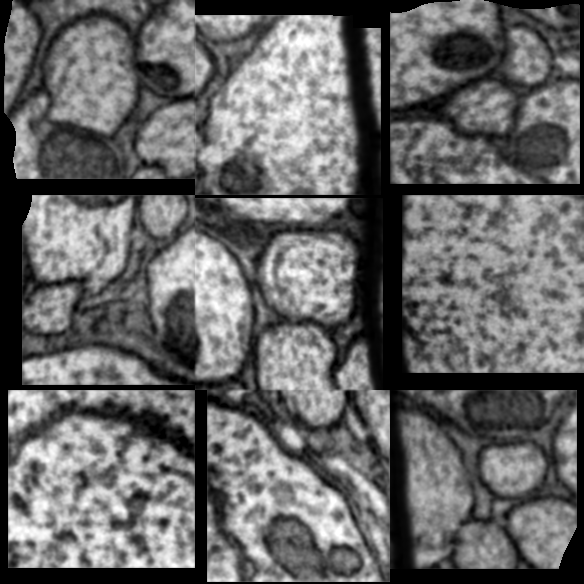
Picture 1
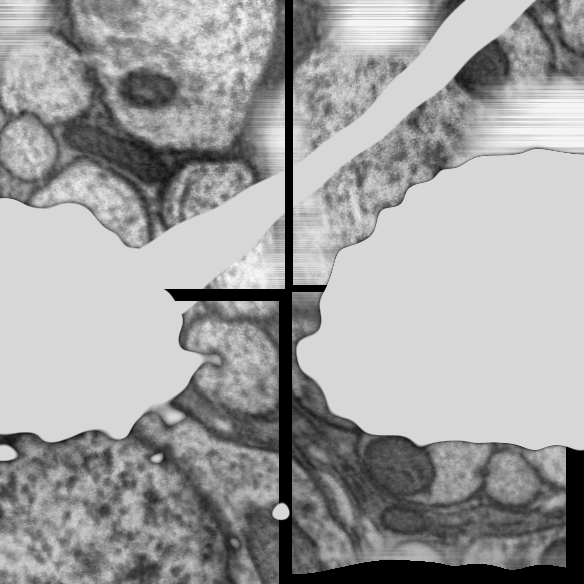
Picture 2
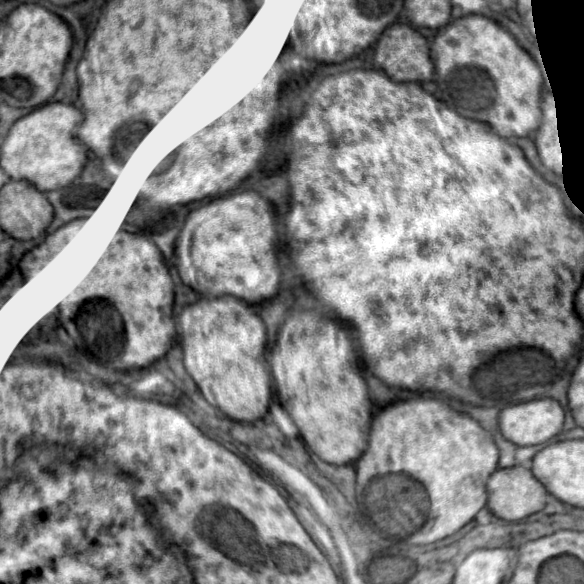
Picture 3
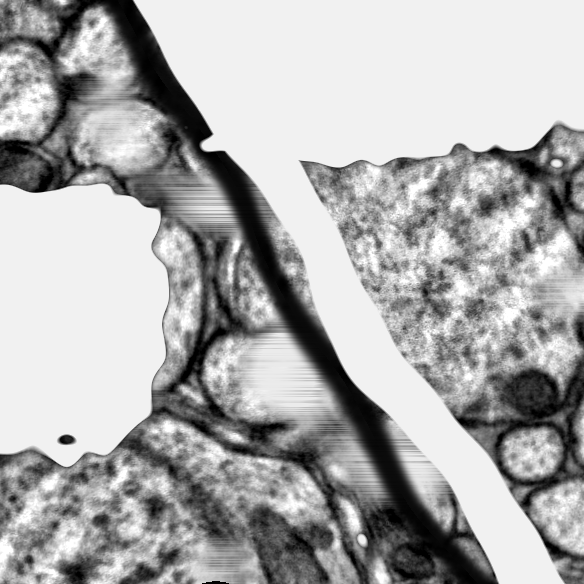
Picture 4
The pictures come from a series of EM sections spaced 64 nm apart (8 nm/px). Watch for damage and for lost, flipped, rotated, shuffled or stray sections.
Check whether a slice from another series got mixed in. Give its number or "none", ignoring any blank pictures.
none

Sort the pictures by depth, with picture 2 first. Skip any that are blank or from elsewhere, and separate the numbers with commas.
2, 4, 1, 3

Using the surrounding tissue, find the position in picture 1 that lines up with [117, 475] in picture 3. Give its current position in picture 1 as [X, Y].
[177, 457]

